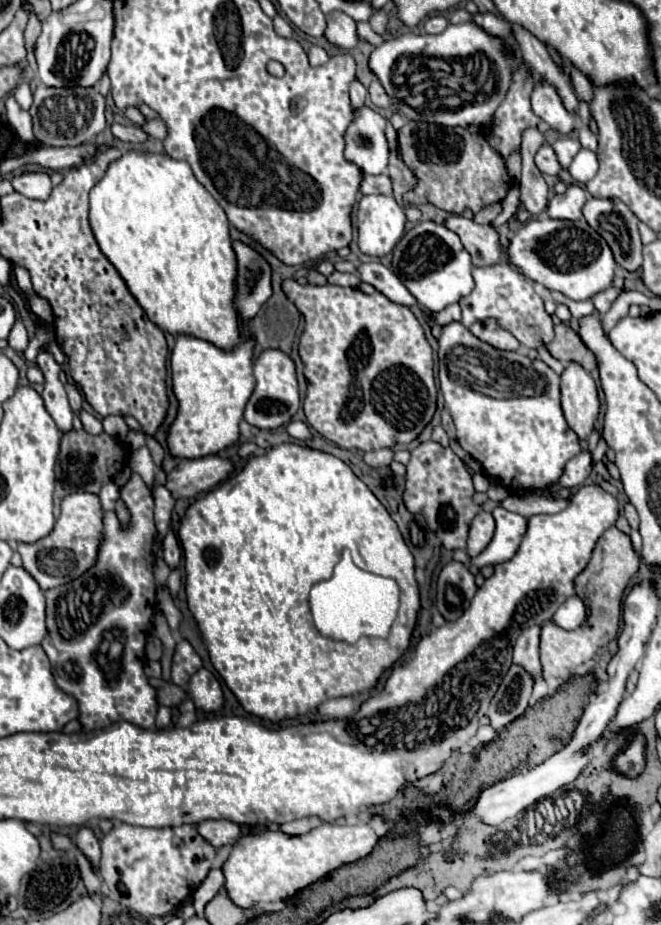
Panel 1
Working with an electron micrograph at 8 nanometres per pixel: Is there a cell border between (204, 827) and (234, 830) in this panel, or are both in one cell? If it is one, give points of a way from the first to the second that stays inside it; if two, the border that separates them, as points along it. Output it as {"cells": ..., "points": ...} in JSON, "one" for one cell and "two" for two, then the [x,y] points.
{"cells":"one","points":[[219,826]]}

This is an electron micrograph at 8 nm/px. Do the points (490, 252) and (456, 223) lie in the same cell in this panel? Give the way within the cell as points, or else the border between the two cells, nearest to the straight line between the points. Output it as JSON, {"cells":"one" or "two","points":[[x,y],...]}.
{"cells":"one","points":[[463,223]]}

